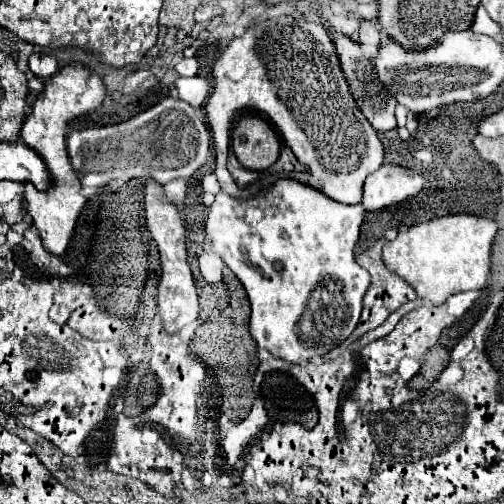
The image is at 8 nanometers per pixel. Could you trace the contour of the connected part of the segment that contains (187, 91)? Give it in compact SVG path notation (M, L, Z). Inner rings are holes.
M179 77L175 85L179 91L179 99L191 103L193 107L201 107L211 89L211 81L203 77Z

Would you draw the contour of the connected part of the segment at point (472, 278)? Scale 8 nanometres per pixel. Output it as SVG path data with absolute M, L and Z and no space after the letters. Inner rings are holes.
M449 215L449 217L437 217L419 225L411 225L407 231L401 231L395 241L387 241L383 245L383 261L389 271L395 271L399 277L403 277L423 301L431 301L433 305L441 305L447 301L447 297L461 293L461 291L473 291L483 289L489 281L491 273L491 245L497 235L499 225L493 219L487 217L475 217L475 215Z

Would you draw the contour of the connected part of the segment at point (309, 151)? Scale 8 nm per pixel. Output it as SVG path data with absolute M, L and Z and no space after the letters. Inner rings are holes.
M283 15L277 23L257 23L249 27L241 37L235 37L220 50L213 64L213 91L205 103L205 115L213 135L215 147L215 175L221 189L233 197L243 197L243 189L233 189L233 177L227 171L227 151L231 127L239 115L257 111L271 119L279 129L285 143L291 147L295 157L311 175L311 183L325 195L339 203L359 203L363 181L369 173L383 165L383 143L377 137L373 125L361 115L351 91L347 77L341 69L335 41L329 29L321 23L305 21L303 17Z

